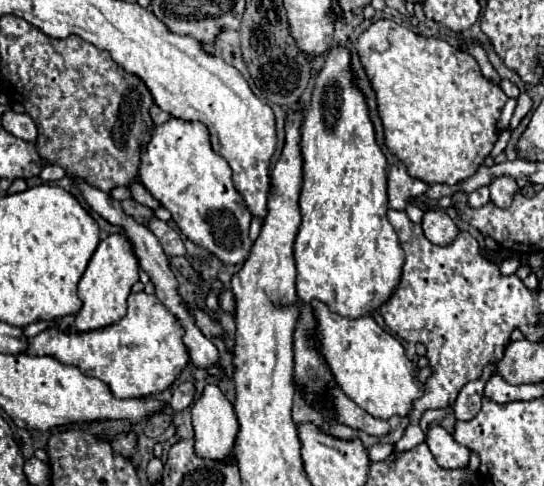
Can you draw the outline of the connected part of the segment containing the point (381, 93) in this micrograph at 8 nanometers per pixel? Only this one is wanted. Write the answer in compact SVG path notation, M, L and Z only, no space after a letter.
M375 20L355 38L353 46L377 96L377 110L385 128L385 144L389 152L405 164L407 172L427 184L457 184L463 178L473 176L497 142L495 122L507 102L505 92L483 78L477 60L443 40L423 38L393 20Z

